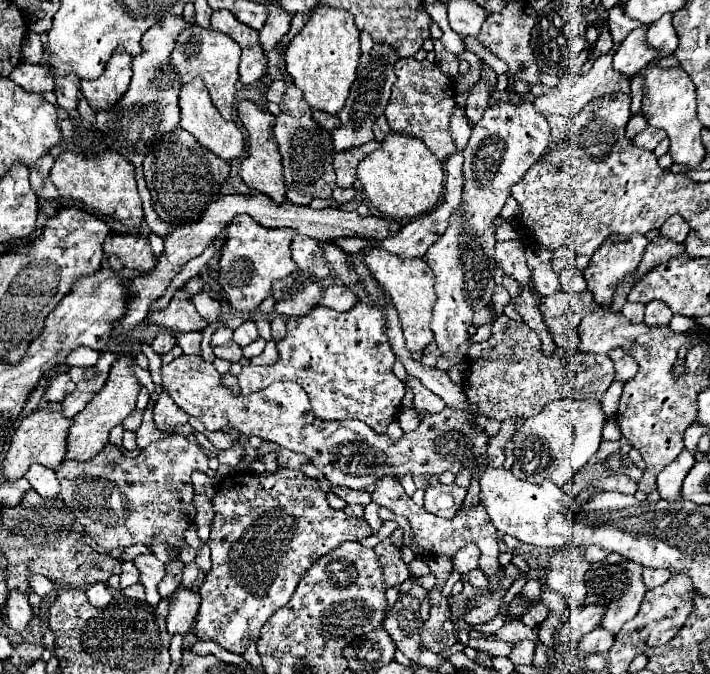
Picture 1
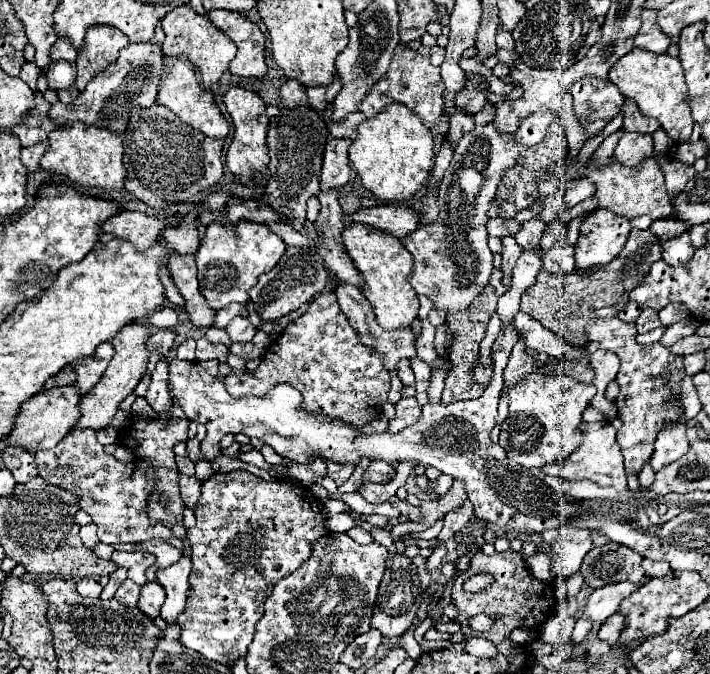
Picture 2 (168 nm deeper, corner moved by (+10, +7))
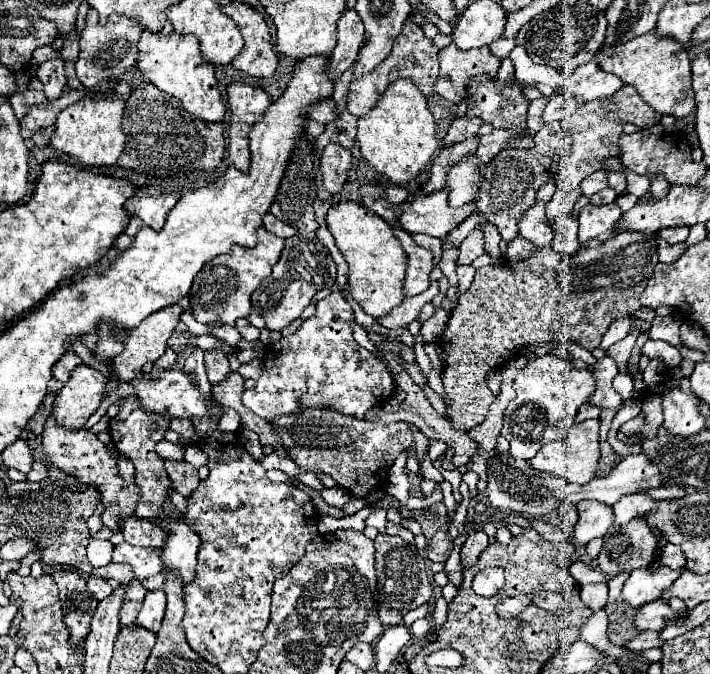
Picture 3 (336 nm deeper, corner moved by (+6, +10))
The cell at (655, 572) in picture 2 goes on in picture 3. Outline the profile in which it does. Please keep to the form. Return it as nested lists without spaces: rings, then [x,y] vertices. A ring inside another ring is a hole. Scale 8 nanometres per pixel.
[[[666,544],[664,554],[662,554],[662,558],[660,558],[660,564],[662,564],[662,566],[670,566],[670,568],[674,568],[674,570],[682,570],[682,568],[686,566],[686,556],[684,556],[684,552],[682,552],[678,546]]]

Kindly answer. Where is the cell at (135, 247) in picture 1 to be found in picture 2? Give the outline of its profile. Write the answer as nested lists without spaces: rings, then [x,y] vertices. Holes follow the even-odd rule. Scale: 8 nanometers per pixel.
[[[120,211],[102,225],[102,233],[110,233],[118,239],[130,241],[136,251],[146,251],[154,245],[164,227],[164,221],[156,217],[148,217],[138,211]]]

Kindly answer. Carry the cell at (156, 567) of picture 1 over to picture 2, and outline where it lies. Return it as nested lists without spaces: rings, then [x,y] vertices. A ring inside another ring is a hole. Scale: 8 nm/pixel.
[[[116,551],[112,555],[112,561],[116,565],[120,565],[120,567],[126,567],[128,569],[128,577],[134,583],[144,585],[146,583],[146,571],[148,571],[148,567],[152,567],[154,555],[148,555],[148,553],[142,553],[142,551],[136,551],[136,553]]]

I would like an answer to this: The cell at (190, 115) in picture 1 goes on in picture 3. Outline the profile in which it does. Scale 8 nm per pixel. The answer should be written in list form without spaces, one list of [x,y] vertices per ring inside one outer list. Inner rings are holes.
[[[144,30],[138,42],[138,50],[140,54],[138,54],[136,68],[142,72],[146,80],[150,80],[156,88],[176,96],[182,102],[182,106],[194,116],[206,122],[222,122],[226,114],[226,106],[216,86],[214,66],[202,60],[202,52],[196,36],[178,34],[178,32],[154,34]]]

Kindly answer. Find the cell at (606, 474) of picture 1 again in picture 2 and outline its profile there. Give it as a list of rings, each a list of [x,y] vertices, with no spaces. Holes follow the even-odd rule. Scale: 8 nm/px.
[[[600,421],[600,423],[582,423],[582,433],[584,433],[584,441],[582,445],[568,457],[562,459],[560,463],[552,463],[542,467],[542,471],[546,475],[554,475],[558,479],[564,481],[580,481],[580,479],[588,479],[592,483],[598,485],[610,485],[618,491],[626,489],[626,475],[624,475],[624,465],[622,465],[622,455],[620,455],[620,447],[616,441],[616,431],[610,425],[610,421]]]

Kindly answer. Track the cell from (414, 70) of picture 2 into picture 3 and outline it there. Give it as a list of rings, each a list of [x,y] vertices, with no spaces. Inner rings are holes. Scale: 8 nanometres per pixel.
[[[408,18],[404,22],[400,36],[394,40],[394,48],[392,48],[390,56],[386,56],[386,60],[382,60],[382,64],[378,64],[378,68],[374,68],[374,72],[368,72],[366,76],[360,76],[350,82],[346,110],[350,110],[350,114],[360,118],[376,104],[380,94],[398,78],[410,78],[426,98],[430,94],[434,94],[434,84],[438,80],[438,48],[432,40],[428,40],[424,36],[422,28],[412,18]]]

